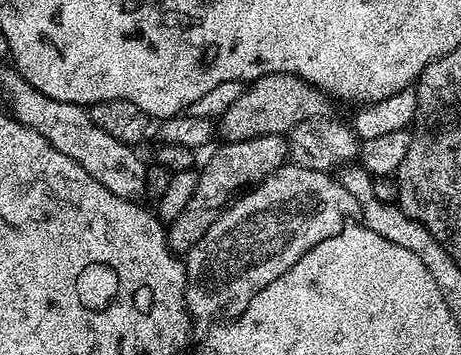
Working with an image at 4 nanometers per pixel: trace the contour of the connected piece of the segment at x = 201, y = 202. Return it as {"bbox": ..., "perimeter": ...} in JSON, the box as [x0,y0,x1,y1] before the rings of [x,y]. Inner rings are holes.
{"bbox":[166,135,287,255],"perimeter":[[[260,135],[256,139],[243,141],[228,141],[219,144],[219,149],[206,161],[206,166],[198,173],[196,191],[192,191],[192,199],[184,206],[184,211],[169,222],[166,229],[166,241],[175,254],[184,255],[216,223],[216,219],[227,205],[235,200],[236,195],[249,190],[268,175],[287,164],[287,138],[282,135]]]}

